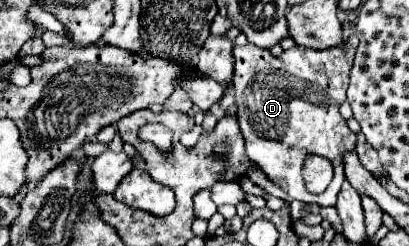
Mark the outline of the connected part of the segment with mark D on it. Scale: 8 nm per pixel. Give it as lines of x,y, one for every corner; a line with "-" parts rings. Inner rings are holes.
245,45
235,47
235,73
233,87
237,97
237,119
245,137
245,149
249,159
277,185
289,193
291,199
303,203
317,203
321,207
333,207
337,193
345,181
343,153
355,149
355,133
347,127
339,107
347,99
349,71
353,67
353,47
333,47
325,51
313,51
305,47
293,47
285,51
285,61
275,59
267,49
-
307,155
321,155
333,163
335,175
329,185
329,193
311,195
305,189
301,167

